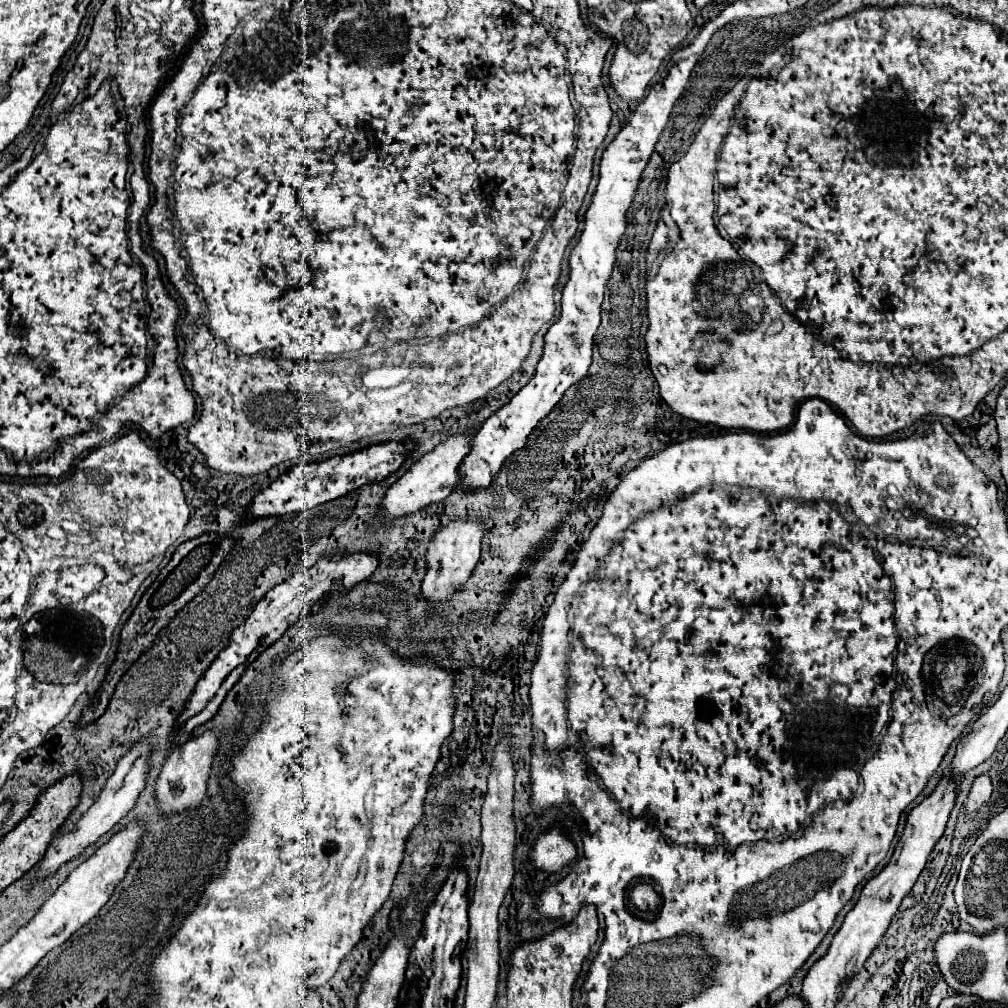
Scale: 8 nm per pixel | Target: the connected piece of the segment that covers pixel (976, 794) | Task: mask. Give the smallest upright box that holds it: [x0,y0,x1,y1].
[964,774,992,812]

